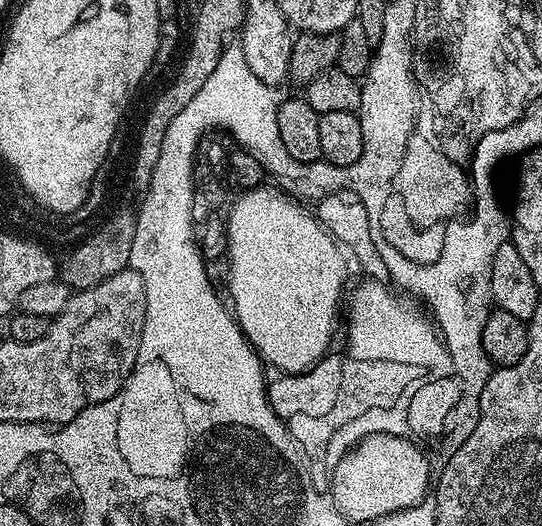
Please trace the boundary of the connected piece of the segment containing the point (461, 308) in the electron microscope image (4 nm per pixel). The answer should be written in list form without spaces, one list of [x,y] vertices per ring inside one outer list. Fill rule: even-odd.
[[[485,176],[485,184],[477,184],[477,194],[481,196],[477,220],[473,220],[473,224],[457,224],[457,228],[449,228],[449,244],[445,244],[445,256],[441,256],[441,264],[437,264],[433,272],[419,274],[416,284],[421,292],[429,292],[433,308],[437,308],[437,312],[449,320],[449,344],[453,344],[453,356],[457,356],[461,371],[461,397],[452,401],[453,409],[443,432],[446,457],[453,456],[455,450],[459,450],[473,429],[473,424],[479,422],[479,398],[483,394],[483,386],[487,386],[491,371],[482,344],[483,326],[491,311],[491,262],[495,258],[495,250],[499,250],[499,246],[507,243],[511,236],[510,217],[497,201],[495,176]]]

